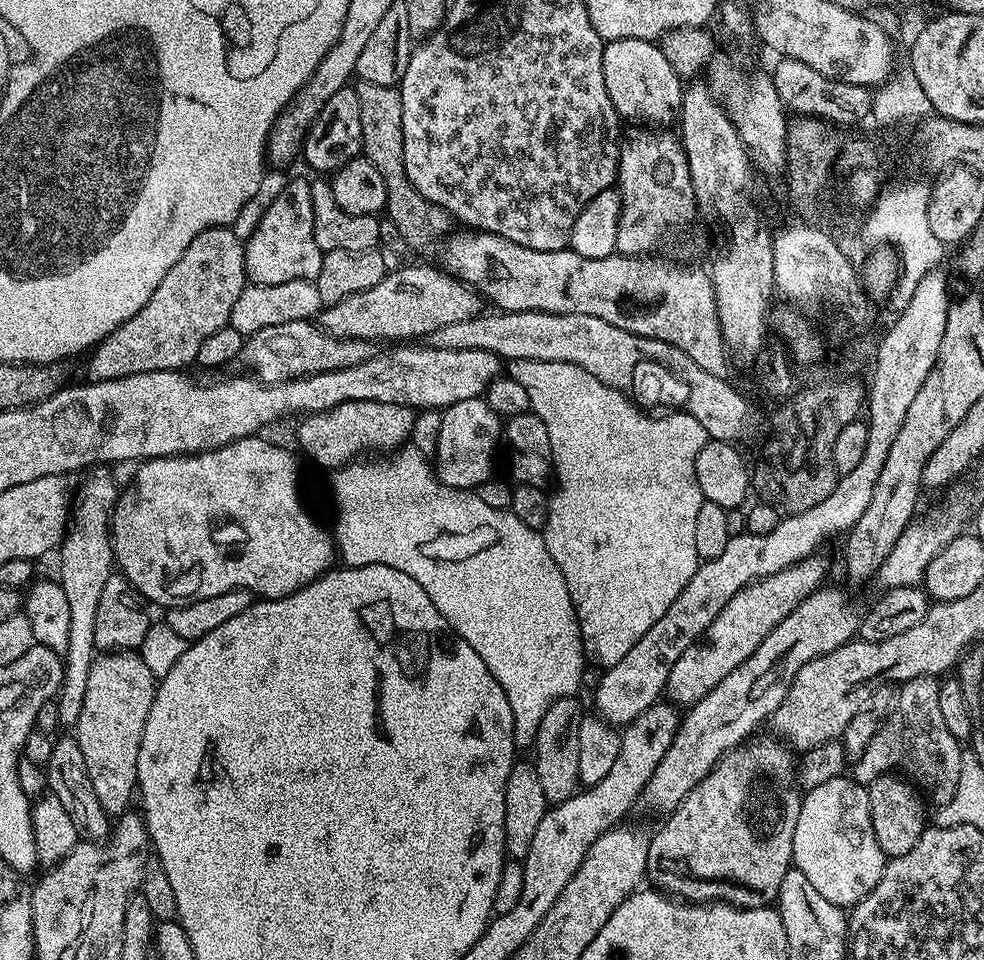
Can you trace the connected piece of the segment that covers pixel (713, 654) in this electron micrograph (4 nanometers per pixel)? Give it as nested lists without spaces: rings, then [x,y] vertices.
[[[813,554],[800,560],[786,570],[778,570],[778,574],[770,574],[761,580],[755,580],[752,584],[747,584],[710,622],[710,626],[704,631],[703,636],[674,662],[674,670],[670,670],[666,696],[671,703],[677,706],[691,706],[702,699],[730,670],[738,670],[758,646],[790,614],[796,607],[804,601],[810,593],[825,583],[824,575],[828,572],[828,564],[820,557],[820,554]]]

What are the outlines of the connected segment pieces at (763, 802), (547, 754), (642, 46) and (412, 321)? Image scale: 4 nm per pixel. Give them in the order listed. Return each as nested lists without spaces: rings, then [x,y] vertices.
[[[756,739],[725,754],[679,806],[667,813],[668,821],[651,833],[646,876],[659,891],[684,902],[719,902],[736,908],[766,908],[779,897],[782,878],[793,867],[794,826],[798,826],[802,799],[797,787],[798,760],[783,740]]]
[[[575,695],[558,698],[550,706],[550,710],[542,714],[542,722],[538,722],[534,763],[538,770],[538,779],[542,782],[542,794],[546,794],[549,805],[566,802],[582,788],[578,774],[578,726],[582,711],[580,712],[580,704],[576,699]]]
[[[642,38],[607,41],[602,54],[602,78],[606,78],[606,94],[610,94],[617,117],[649,120],[652,126],[668,126],[677,119],[685,85],[659,43]]]
[[[412,264],[409,268],[396,268],[393,272],[391,269],[378,286],[370,286],[370,290],[350,294],[350,298],[342,302],[327,305],[318,317],[319,323],[341,338],[412,342],[415,336],[426,338],[442,326],[451,326],[453,322],[481,315],[481,297],[469,285],[437,268]]]

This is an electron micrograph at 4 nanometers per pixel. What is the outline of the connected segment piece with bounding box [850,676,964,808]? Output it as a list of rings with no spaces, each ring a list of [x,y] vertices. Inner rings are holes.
[[[934,676],[910,678],[899,685],[895,707],[880,725],[879,731],[870,740],[858,762],[851,765],[851,779],[867,786],[873,784],[879,776],[887,776],[892,773],[903,774],[929,801],[933,800],[936,808],[946,806],[946,802],[950,802],[950,798],[954,798],[954,793],[958,791],[958,778],[962,770],[964,752],[961,741],[956,740],[954,734],[950,734],[950,729],[946,727],[946,722],[942,719],[938,703],[940,685],[941,681]]]

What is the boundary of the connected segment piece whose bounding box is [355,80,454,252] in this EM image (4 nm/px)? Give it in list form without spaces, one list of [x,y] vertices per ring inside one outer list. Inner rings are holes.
[[[360,80],[355,85],[358,94],[358,111],[362,114],[362,155],[378,170],[382,182],[386,182],[386,216],[392,219],[396,232],[420,252],[431,244],[439,245],[453,231],[454,221],[440,204],[430,202],[418,194],[410,182],[404,165],[404,139],[402,138],[402,94],[399,87],[374,86],[374,82]]]

